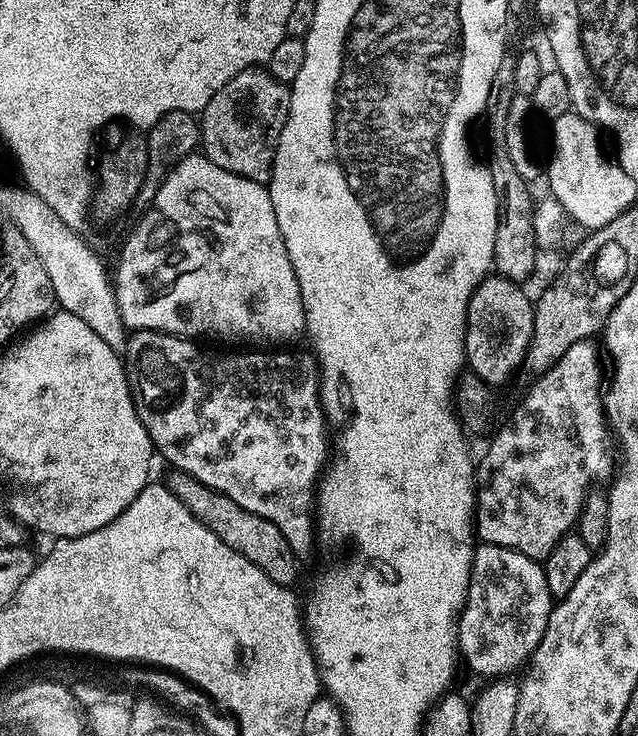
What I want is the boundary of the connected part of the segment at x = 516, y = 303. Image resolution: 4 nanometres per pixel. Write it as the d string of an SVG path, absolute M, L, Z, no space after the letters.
M489 274L474 290L468 303L466 326L464 327L464 354L471 371L477 372L490 386L504 384L515 368L524 363L528 343L532 337L534 318L533 301L523 292L515 280L508 280L499 274Z

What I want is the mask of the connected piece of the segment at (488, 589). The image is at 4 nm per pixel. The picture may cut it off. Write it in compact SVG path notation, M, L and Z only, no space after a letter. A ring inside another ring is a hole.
M477 543L472 554L468 596L458 617L458 652L480 676L504 678L515 668L523 669L542 642L554 597L546 586L546 574L526 554L493 544Z

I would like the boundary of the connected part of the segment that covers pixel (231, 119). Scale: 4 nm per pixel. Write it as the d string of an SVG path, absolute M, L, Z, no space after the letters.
M259 67L239 72L204 108L200 121L203 155L222 170L230 170L242 178L267 185L272 176L272 163L282 130L290 110L289 85L278 82Z

